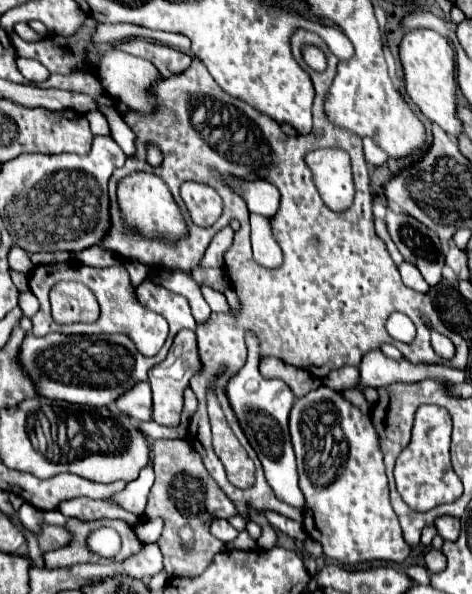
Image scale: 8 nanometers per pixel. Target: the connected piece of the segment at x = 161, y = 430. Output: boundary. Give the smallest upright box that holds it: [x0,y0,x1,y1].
[140,422,186,440]

